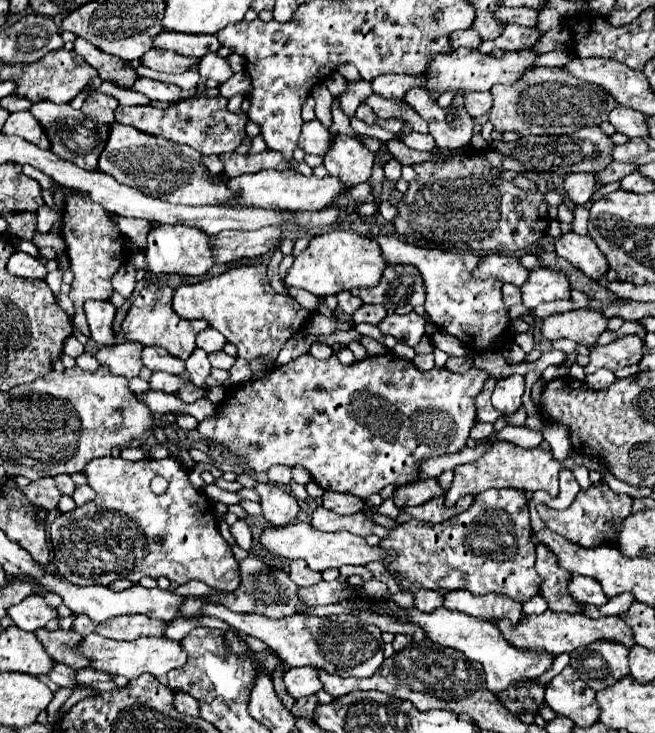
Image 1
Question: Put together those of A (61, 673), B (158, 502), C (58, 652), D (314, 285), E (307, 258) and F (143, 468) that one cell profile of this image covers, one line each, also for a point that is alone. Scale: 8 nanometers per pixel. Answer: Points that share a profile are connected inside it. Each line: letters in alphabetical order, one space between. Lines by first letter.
A
B F
C
D E

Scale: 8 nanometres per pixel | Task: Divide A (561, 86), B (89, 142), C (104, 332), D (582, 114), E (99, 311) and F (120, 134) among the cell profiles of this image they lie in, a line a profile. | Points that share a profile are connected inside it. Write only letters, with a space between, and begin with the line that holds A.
A D
B
C E
F

